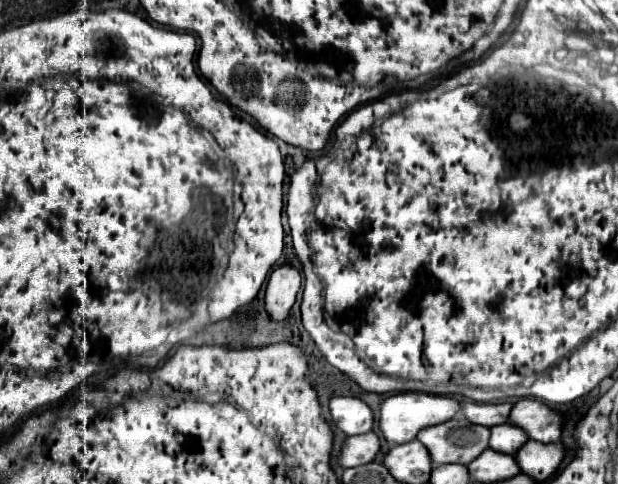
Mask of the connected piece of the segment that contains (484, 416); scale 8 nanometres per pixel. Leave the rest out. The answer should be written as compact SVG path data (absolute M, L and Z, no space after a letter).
M463 401L461 409L465 413L465 417L471 423L483 425L483 427L495 427L507 421L509 413L511 413L511 403L473 403L473 401Z

